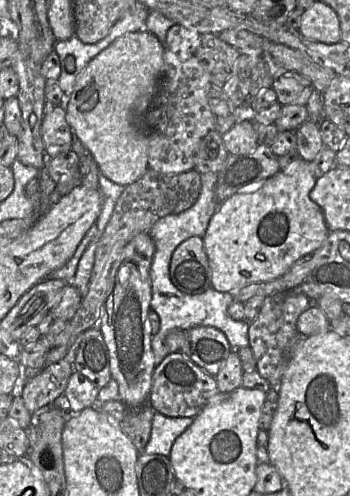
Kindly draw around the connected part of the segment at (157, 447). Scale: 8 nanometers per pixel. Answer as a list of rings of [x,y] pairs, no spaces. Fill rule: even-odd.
[[[154,411],[150,439],[145,454],[161,454],[169,457],[174,441],[193,422],[194,417],[167,417]]]

